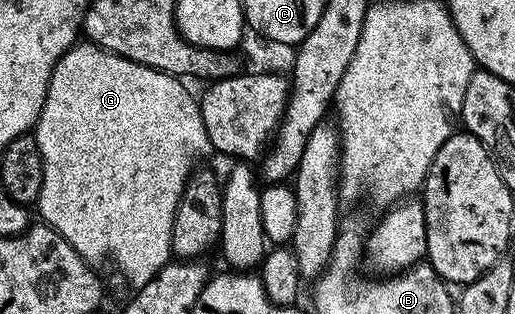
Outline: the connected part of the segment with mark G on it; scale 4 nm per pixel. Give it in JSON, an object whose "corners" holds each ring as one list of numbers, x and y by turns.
{"corners":[[77,42,72,49,63,56,54,66,50,86,46,90,46,102,40,111,40,118,36,122,34,135,44,163,44,177,42,178,42,190,38,201,40,208,39,219,48,227,53,228,66,242,74,246,74,250,85,260,95,262,103,256,112,255,116,268,132,283,133,289,140,288,146,282,150,282,169,263,172,256,172,227,174,226,174,214,178,210,178,202,182,198,182,190,186,186,188,177,192,175,198,162,207,152,210,152,208,143,208,131,202,122,202,114,197,97,191,96,184,89,183,79,171,76,165,72,154,70,150,66,142,66,130,58,122,58,113,52,105,52,97,44,91,42]]}

